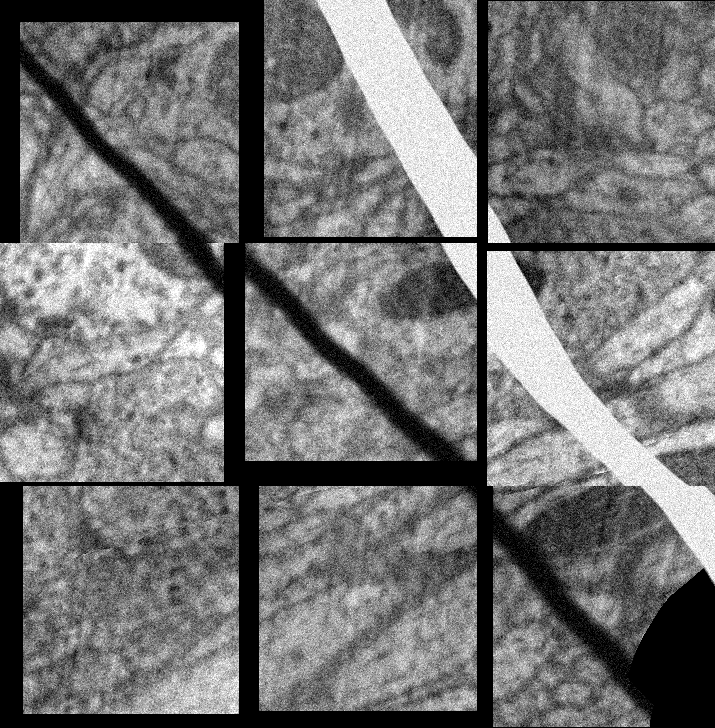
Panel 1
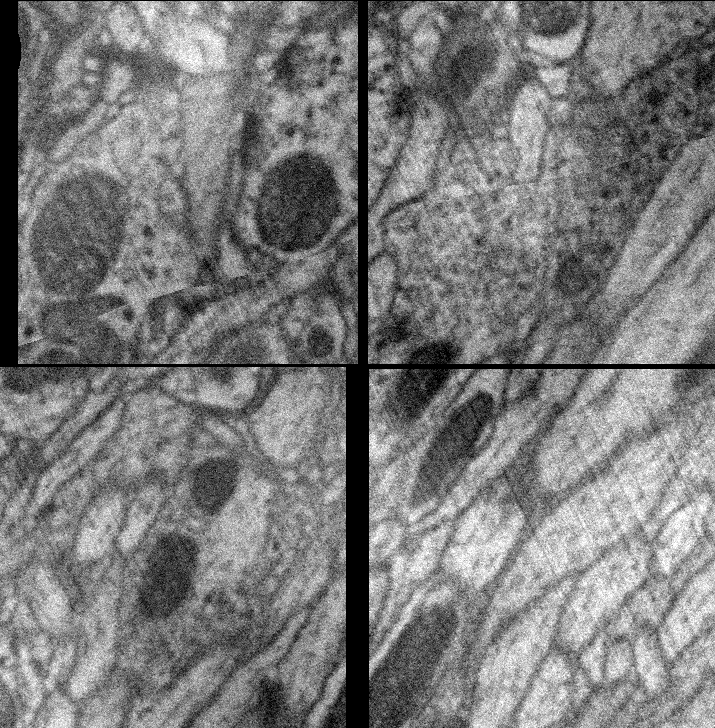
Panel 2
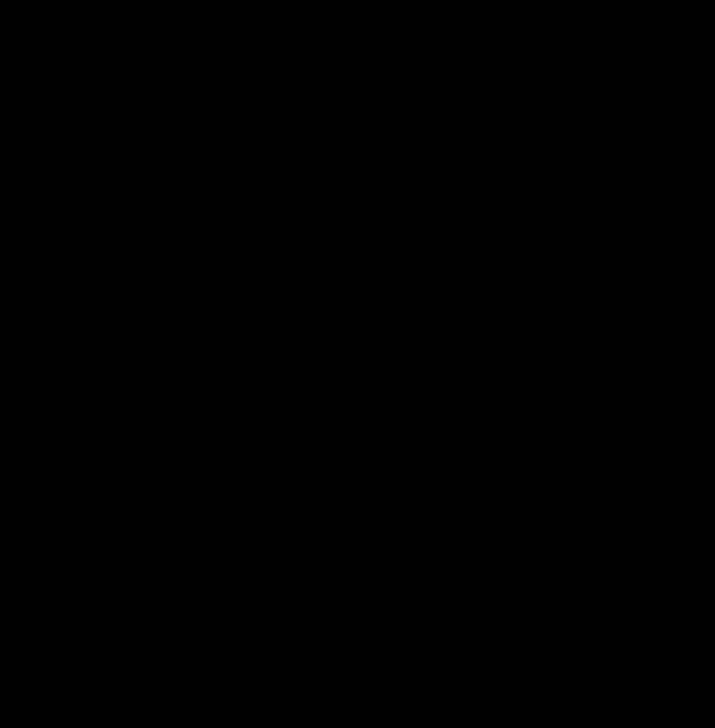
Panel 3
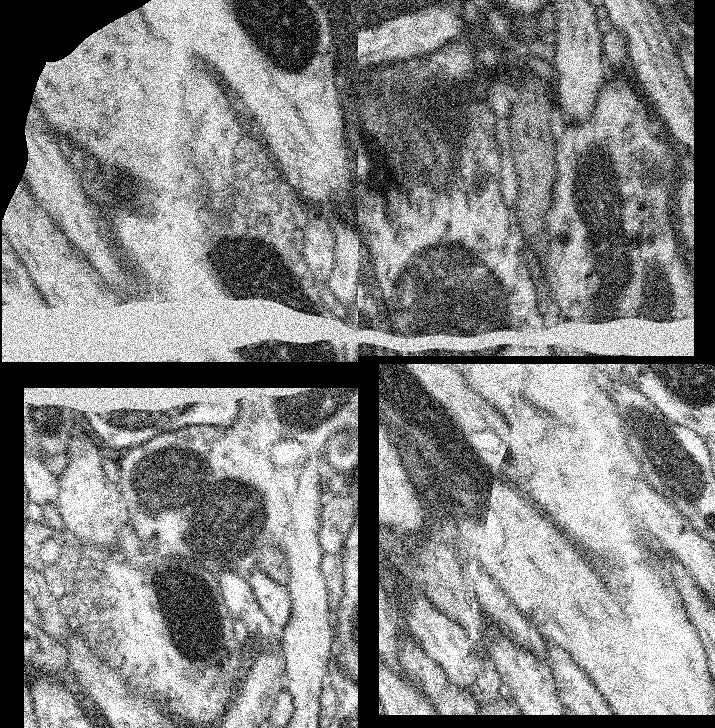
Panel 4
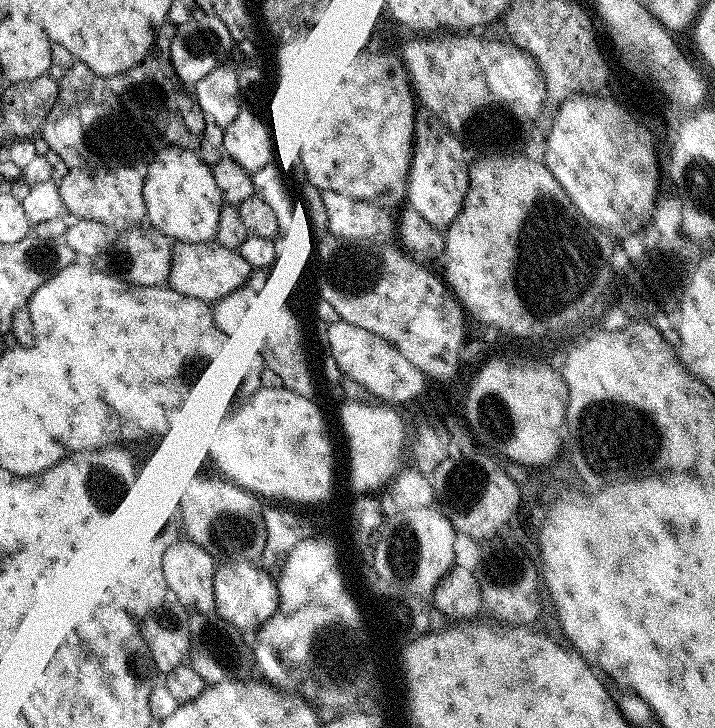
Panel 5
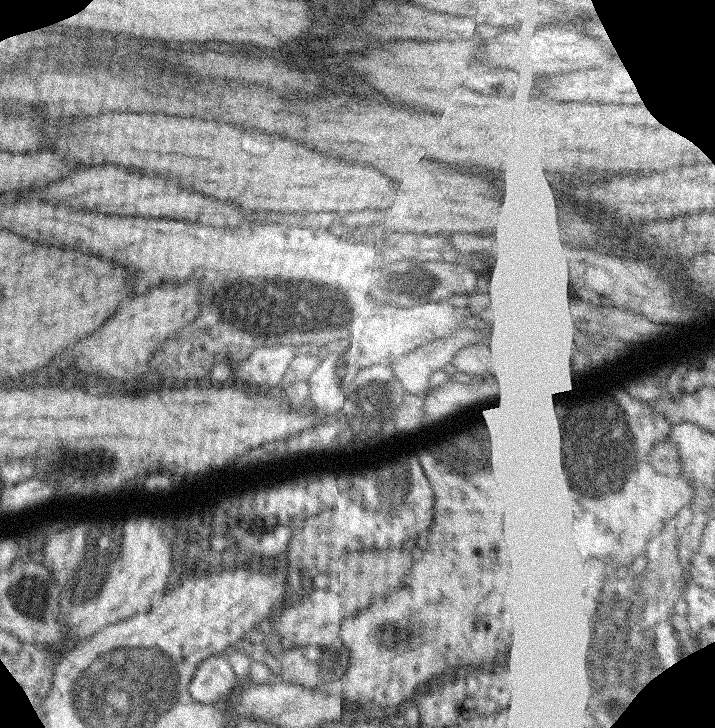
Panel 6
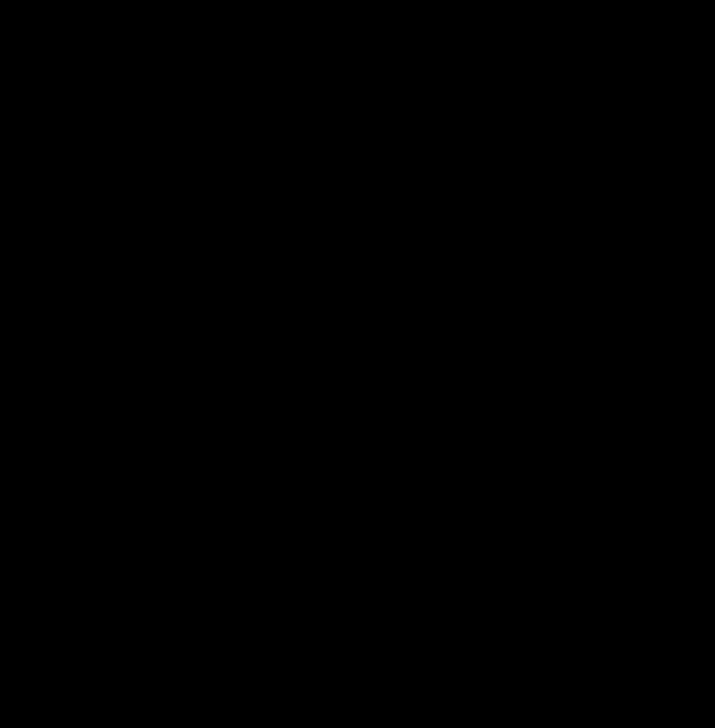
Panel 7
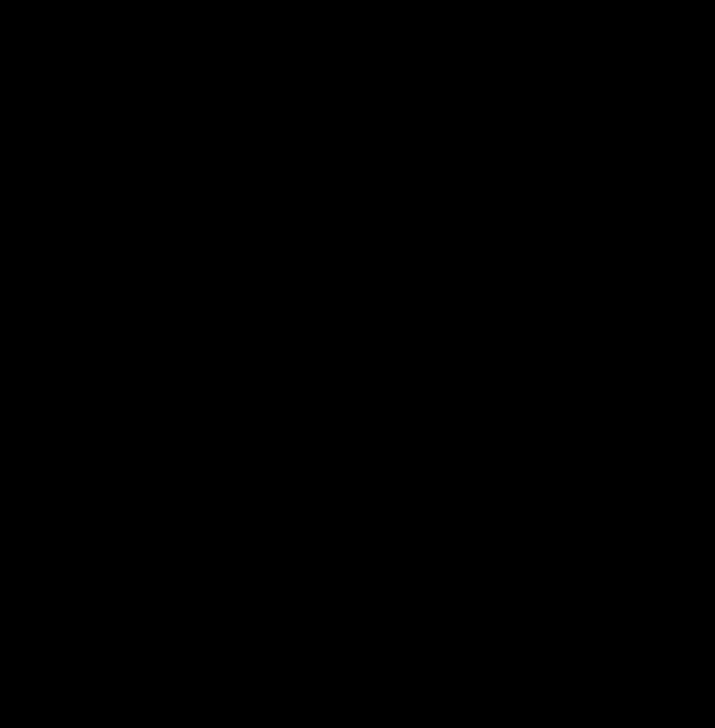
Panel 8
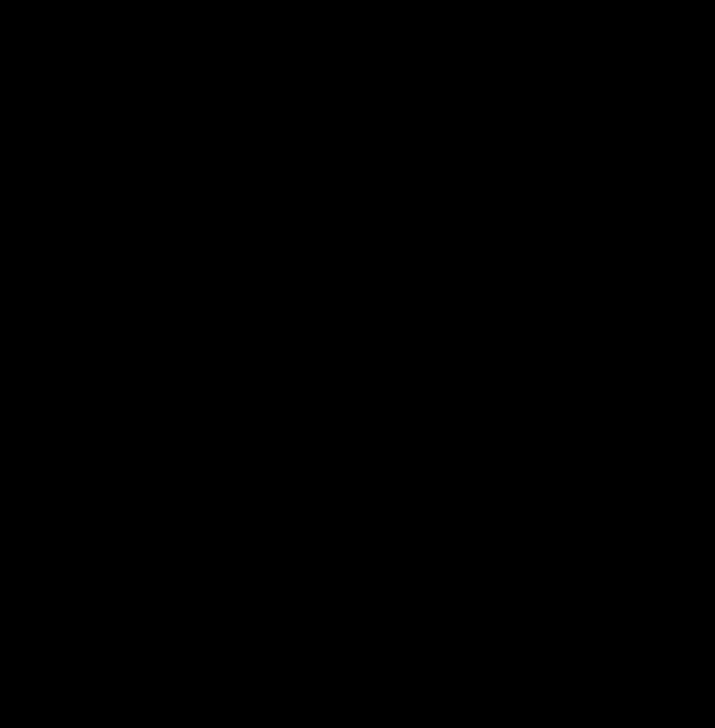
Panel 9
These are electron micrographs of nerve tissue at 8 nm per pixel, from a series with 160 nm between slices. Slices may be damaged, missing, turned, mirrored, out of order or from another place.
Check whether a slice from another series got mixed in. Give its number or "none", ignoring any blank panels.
5

